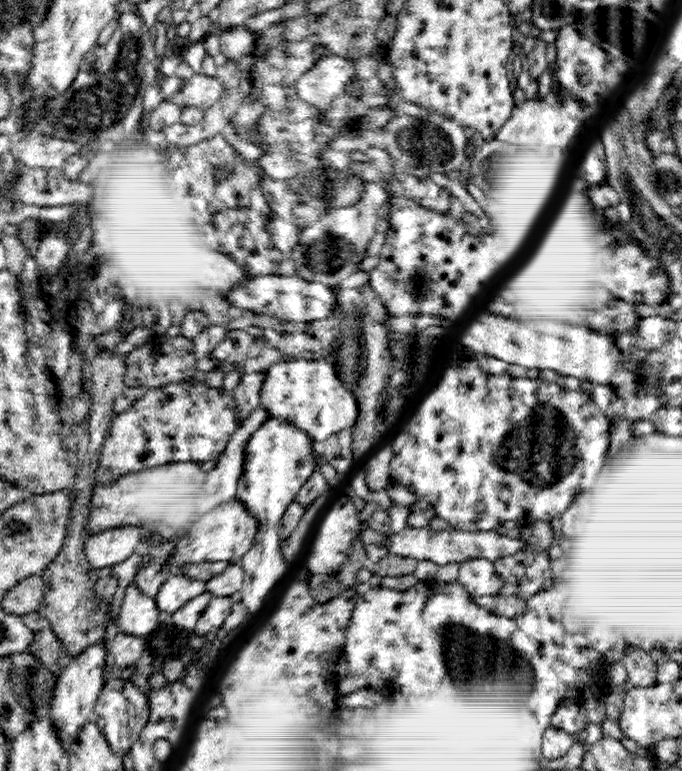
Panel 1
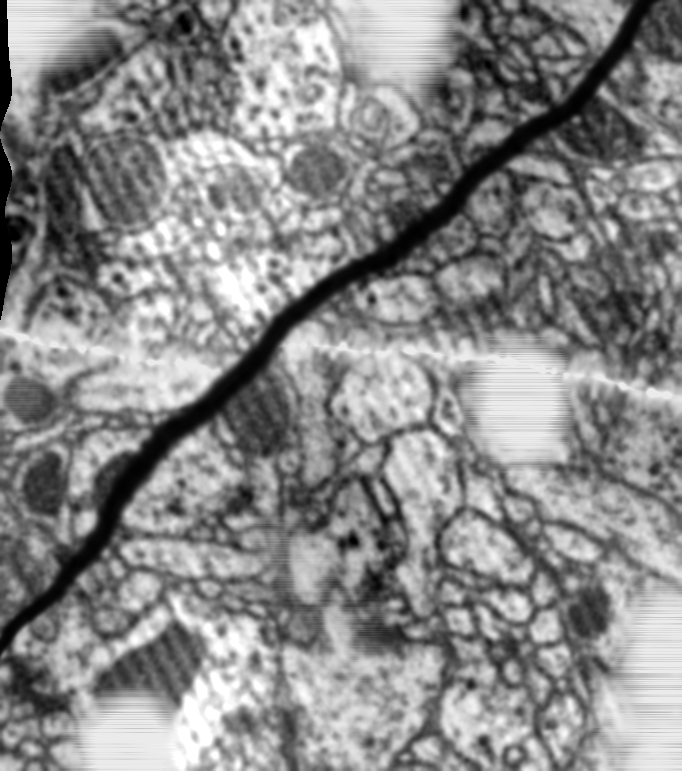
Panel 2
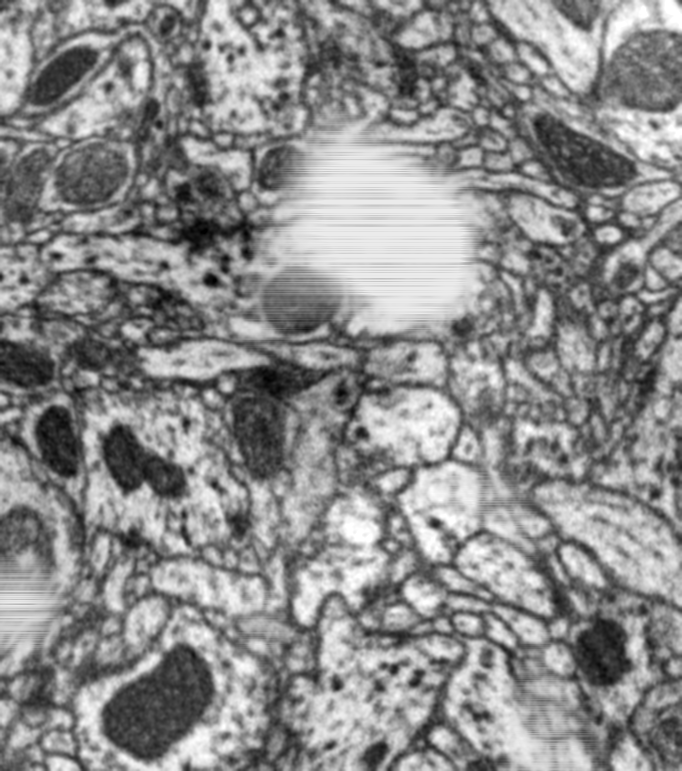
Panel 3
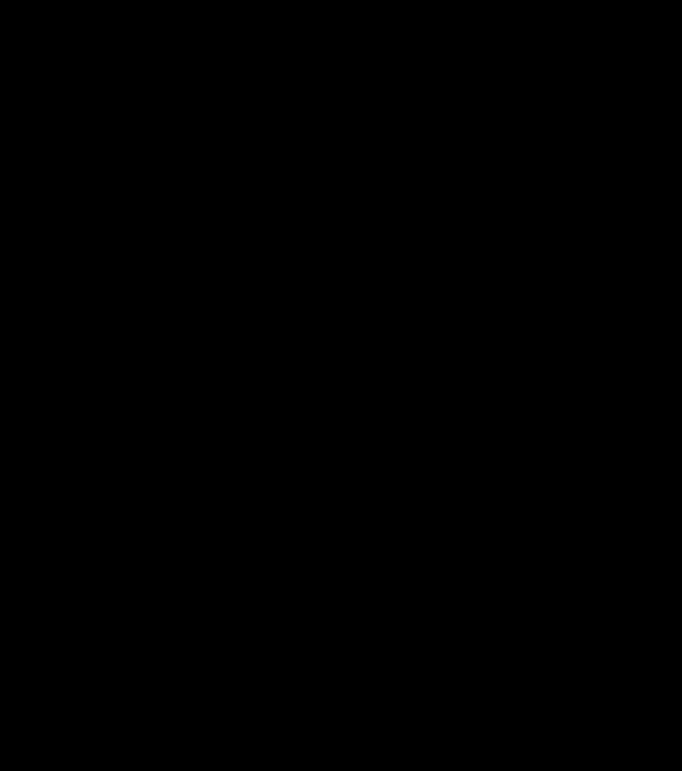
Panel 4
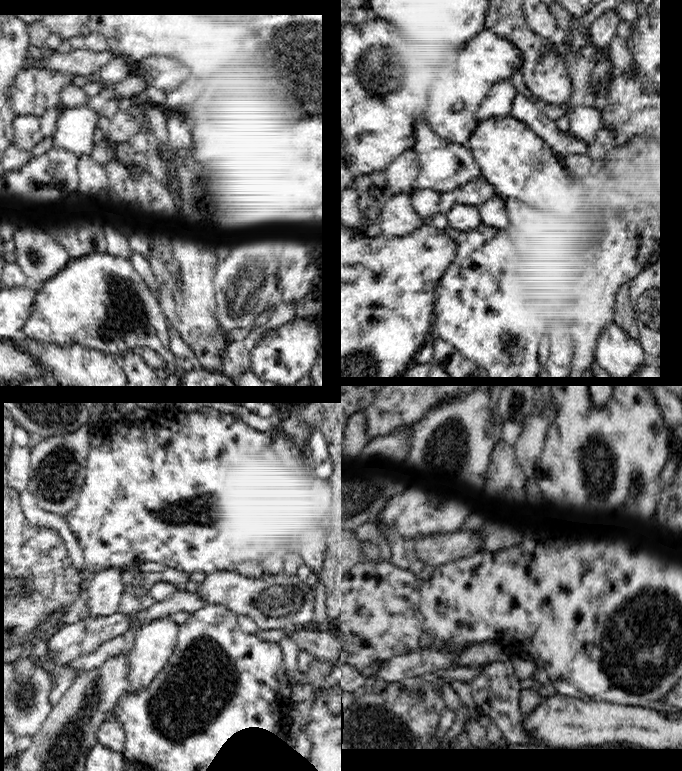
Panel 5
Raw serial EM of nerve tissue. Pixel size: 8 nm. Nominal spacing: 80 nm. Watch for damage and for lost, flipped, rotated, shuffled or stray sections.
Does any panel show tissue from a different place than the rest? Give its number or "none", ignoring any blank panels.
none

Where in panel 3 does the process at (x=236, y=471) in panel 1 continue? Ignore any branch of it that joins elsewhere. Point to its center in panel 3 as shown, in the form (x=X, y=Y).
(x=497, y=521)

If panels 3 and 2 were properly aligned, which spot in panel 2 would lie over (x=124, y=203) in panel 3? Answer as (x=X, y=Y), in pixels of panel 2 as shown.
(x=167, y=214)

